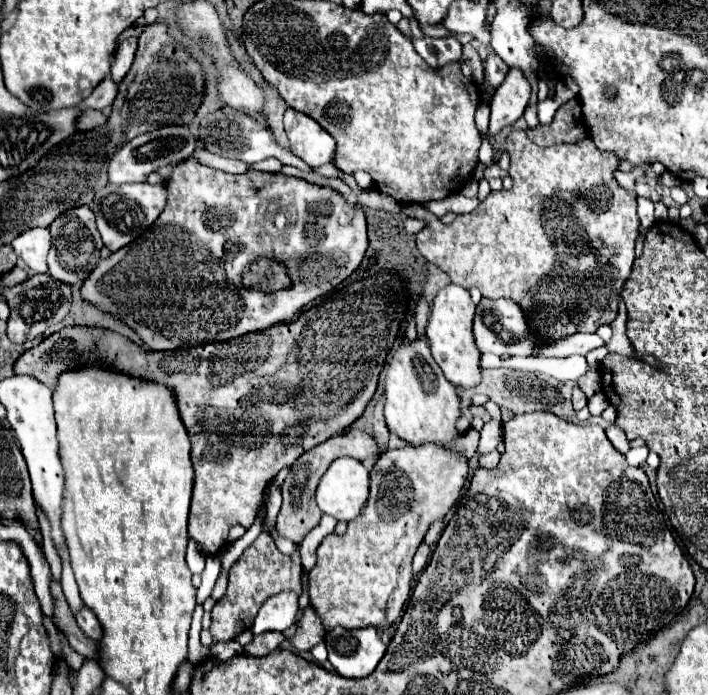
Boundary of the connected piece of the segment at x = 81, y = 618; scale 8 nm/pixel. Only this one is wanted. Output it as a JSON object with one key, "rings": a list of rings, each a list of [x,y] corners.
{"rings":[[[82,606],[78,612],[76,612],[76,624],[80,626],[80,630],[84,632],[84,636],[92,638],[92,640],[98,640],[102,636],[102,628],[100,628],[100,622],[98,618],[94,616],[94,612],[86,606]]]}

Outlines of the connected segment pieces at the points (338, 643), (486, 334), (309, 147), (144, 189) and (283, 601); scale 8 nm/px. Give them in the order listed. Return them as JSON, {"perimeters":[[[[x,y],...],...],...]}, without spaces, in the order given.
{"perimeters":[[[[342,626],[326,634],[328,660],[344,678],[366,678],[386,652],[376,628],[346,630]]],[[[483,297],[481,299],[476,308],[476,316],[474,316],[474,340],[476,340],[480,354],[492,352],[496,356],[556,356],[556,358],[564,358],[570,354],[584,356],[590,350],[604,346],[604,340],[598,334],[596,336],[574,334],[574,336],[568,336],[568,338],[562,338],[562,340],[556,340],[550,344],[540,344],[538,338],[534,338],[528,332],[522,308],[516,302],[506,300],[506,298],[491,300]]],[[[288,108],[284,112],[284,128],[290,140],[290,150],[312,168],[328,164],[336,150],[334,138],[310,116]]],[[[122,184],[122,186],[104,186],[98,190],[92,202],[92,210],[96,214],[96,224],[98,232],[102,236],[104,246],[110,252],[116,252],[130,244],[136,236],[140,236],[148,226],[154,224],[158,214],[164,210],[166,204],[166,190],[164,184],[150,186],[150,184]]],[[[280,592],[276,596],[270,596],[270,600],[264,602],[260,608],[252,632],[284,632],[294,624],[294,616],[298,610],[298,596],[294,592]]]]}

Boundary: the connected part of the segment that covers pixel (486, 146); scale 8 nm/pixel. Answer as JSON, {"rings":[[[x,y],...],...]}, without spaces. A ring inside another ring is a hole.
{"rings":[[[483,138],[482,145],[479,150],[479,162],[482,162],[482,164],[486,164],[486,166],[492,166],[494,165],[494,151],[492,148],[492,145],[488,143],[487,138]],[[484,158],[490,158],[490,160],[484,160]]]}

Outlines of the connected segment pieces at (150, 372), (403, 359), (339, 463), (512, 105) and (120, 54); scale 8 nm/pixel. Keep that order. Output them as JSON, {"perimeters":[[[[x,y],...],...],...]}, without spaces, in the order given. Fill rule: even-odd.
{"perimeters":[[[[372,276],[360,282],[342,284],[294,322],[276,324],[268,330],[246,334],[230,342],[170,352],[146,352],[116,332],[74,324],[26,350],[14,362],[14,374],[32,376],[56,390],[62,372],[98,364],[102,368],[122,372],[132,378],[158,382],[170,388],[192,444],[190,456],[194,464],[194,492],[188,534],[202,546],[206,554],[218,554],[228,542],[228,532],[232,526],[242,524],[244,528],[250,528],[264,504],[264,490],[282,468],[292,466],[300,454],[348,428],[364,412],[364,406],[370,402],[376,390],[378,374],[384,366],[388,350],[392,348],[396,328],[400,328],[404,304],[406,288],[396,276]],[[340,382],[346,384],[346,398],[338,396],[338,392],[330,392],[332,388],[336,390],[336,384],[340,386]]],[[[424,336],[416,340],[404,338],[400,346],[390,352],[386,364],[384,396],[384,416],[388,430],[398,434],[402,440],[408,440],[410,444],[450,444],[458,436],[456,420],[460,418],[460,398],[454,390],[454,384],[444,378],[440,366],[434,362]]],[[[338,458],[320,478],[318,508],[336,520],[354,520],[368,498],[368,470],[354,458]]],[[[510,70],[502,86],[494,92],[490,102],[489,135],[494,136],[504,126],[522,118],[530,100],[530,84],[520,70]]],[[[128,38],[128,40],[124,40],[124,42],[118,46],[116,58],[114,58],[114,64],[112,64],[112,80],[114,80],[116,84],[120,84],[122,78],[128,74],[132,62],[134,62],[136,46],[138,46],[138,40],[136,40],[136,38]]]]}

